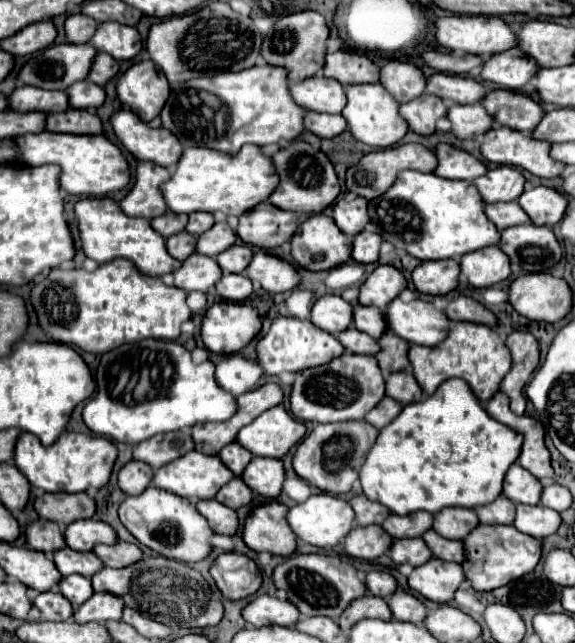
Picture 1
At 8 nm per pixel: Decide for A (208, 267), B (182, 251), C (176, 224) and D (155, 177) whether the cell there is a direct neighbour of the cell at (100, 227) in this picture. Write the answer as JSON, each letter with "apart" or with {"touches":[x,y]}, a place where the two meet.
{"A":{"touches":[176,267]},"B":{"touches":[170,253]},"C":{"touches":[155,230]},"D":{"touches":[130,215]}}

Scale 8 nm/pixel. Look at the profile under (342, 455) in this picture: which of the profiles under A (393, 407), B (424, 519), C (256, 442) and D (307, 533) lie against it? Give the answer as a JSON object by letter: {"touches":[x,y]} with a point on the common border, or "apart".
{"A":{"touches":[371,424]},"B":"apart","C":{"touches":[301,440]},"D":{"touches":[332,494]}}

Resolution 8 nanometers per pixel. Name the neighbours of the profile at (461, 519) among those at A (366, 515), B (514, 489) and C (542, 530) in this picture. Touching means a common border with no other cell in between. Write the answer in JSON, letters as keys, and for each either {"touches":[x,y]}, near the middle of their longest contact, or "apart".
{"A":"apart","B":"apart","C":"apart"}

